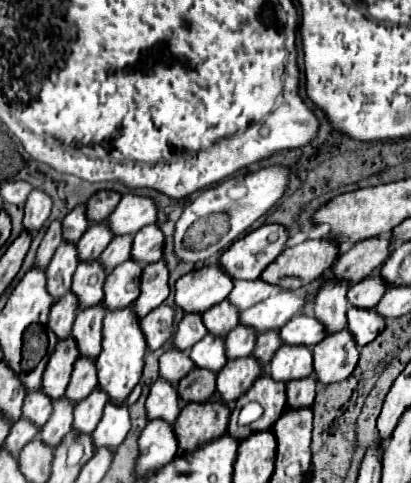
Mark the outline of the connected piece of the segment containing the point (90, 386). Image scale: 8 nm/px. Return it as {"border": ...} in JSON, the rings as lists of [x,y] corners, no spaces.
{"border":[[[88,356],[78,358],[74,364],[74,372],[72,372],[72,380],[68,384],[66,396],[72,402],[84,400],[96,388],[96,374],[98,374],[98,368],[94,358],[88,358]]]}

